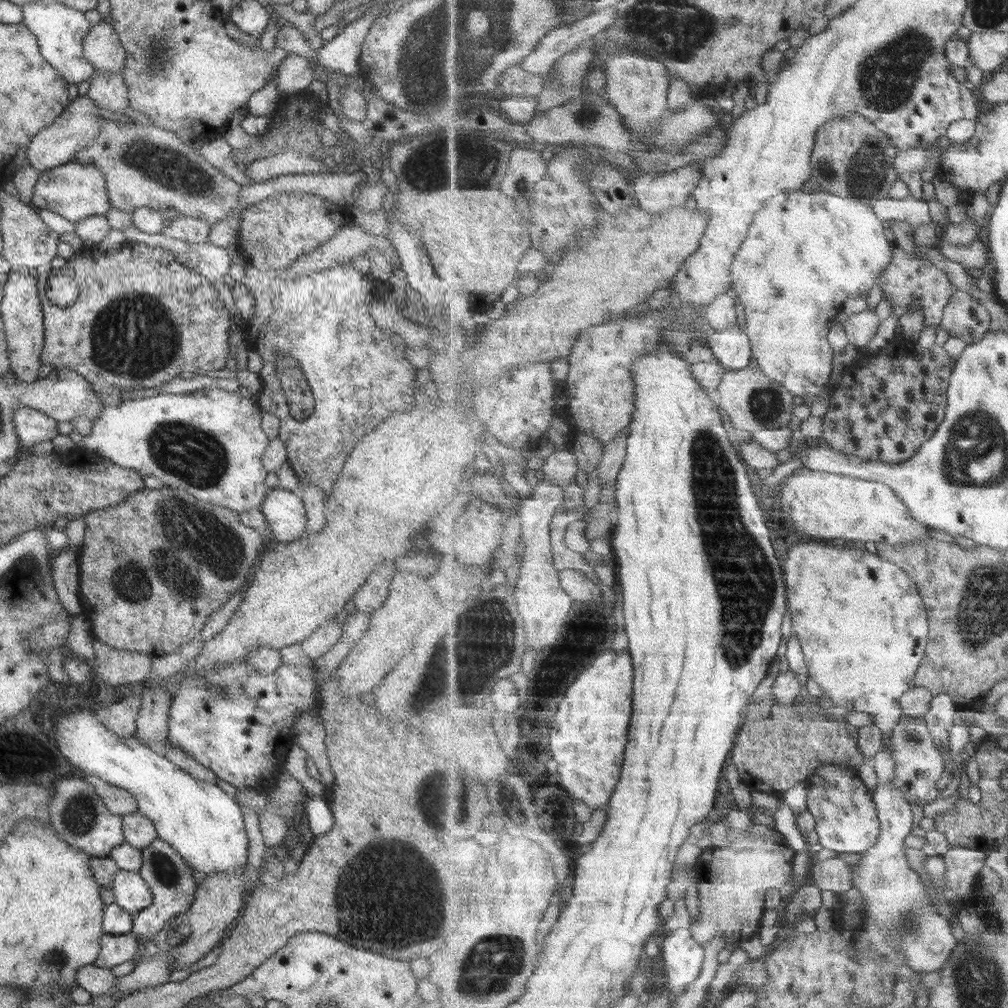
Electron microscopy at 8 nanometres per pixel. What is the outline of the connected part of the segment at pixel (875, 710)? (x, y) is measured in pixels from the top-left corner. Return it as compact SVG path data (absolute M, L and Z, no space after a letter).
M799 542L787 552L785 562L785 582L789 586L789 610L792 612L792 627L795 636L801 641L806 661L808 662L811 678L817 682L823 690L824 697L830 704L850 708L851 711L866 712L873 716L875 723L881 730L883 739L890 738L895 726L900 724L904 715L901 706L901 697L913 687L914 678L920 669L927 653L928 640L930 635L930 624L928 621L928 610L924 598L913 579L897 563L881 557L879 554L871 554L867 550L857 550L854 546L839 548L828 546L825 543L813 544L813 542Z

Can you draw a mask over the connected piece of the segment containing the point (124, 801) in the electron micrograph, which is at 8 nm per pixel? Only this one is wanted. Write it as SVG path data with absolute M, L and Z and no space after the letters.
M84 777L83 782L87 782L97 798L101 800L101 803L105 805L105 808L114 815L120 817L124 814L137 813L137 805L135 804L135 798L125 790L117 789L115 786L107 785L99 778L95 777Z

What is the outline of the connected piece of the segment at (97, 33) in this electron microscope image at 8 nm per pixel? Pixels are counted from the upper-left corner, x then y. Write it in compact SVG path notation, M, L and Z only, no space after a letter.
M102 21L90 27L83 41L82 51L85 60L95 71L121 74L126 54L109 23Z

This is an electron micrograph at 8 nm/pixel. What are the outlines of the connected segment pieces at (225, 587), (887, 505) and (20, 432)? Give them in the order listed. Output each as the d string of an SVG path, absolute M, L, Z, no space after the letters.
M143 486L128 494L119 504L87 512L84 515L84 520L86 528L78 552L78 589L82 610L84 610L84 614L87 614L88 621L91 622L92 636L95 640L111 648L143 653L151 655L152 658L171 654L180 645L199 638L199 630L205 626L209 616L217 612L229 600L231 594L243 590L249 582L251 576L249 568L253 566L253 561L257 558L258 552L263 550L267 537L265 531L245 526L239 520L238 513L232 510L203 502L187 494L184 490L165 486L161 489L148 489Z
M803 466L793 471L791 477L785 477L781 485L781 498L778 503L779 510L787 514L787 526L795 532L803 532L821 539L833 538L844 539L846 542L862 540L863 542L874 542L878 544L904 544L929 538L929 529L919 519L914 517L912 510L906 502L887 484L873 482L835 474L834 472L823 472L822 470L811 470Z
M29 406L17 407L13 411L13 425L20 444L19 454L22 456L34 454L36 444L55 438L58 435L56 424L53 418Z

